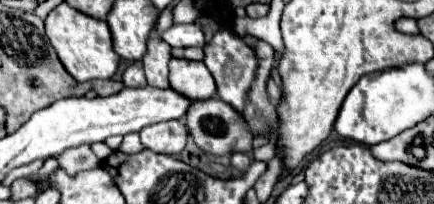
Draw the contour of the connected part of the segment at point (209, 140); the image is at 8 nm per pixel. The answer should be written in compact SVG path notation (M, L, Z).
M206 99L198 101L190 113L186 113L186 125L194 139L194 143L212 155L226 155L226 153L248 153L252 151L252 133L244 121L244 117L230 107L228 103L222 103L222 99Z

